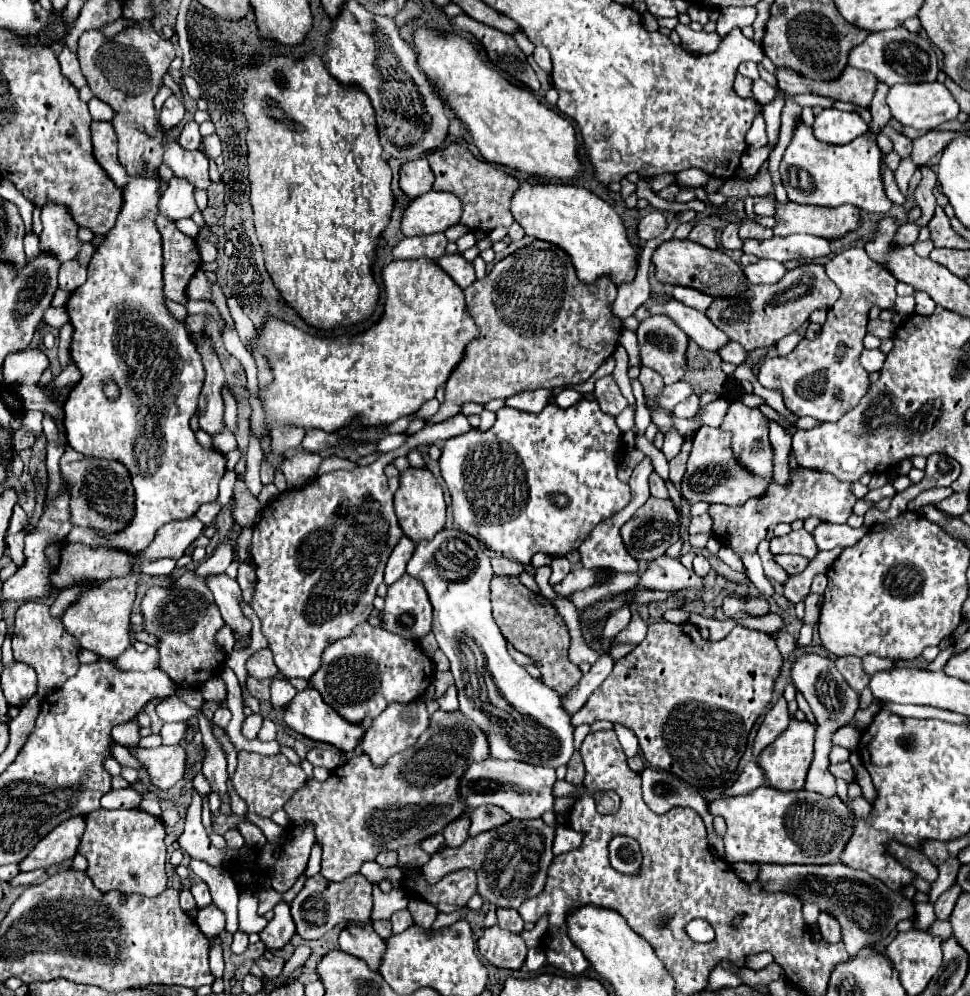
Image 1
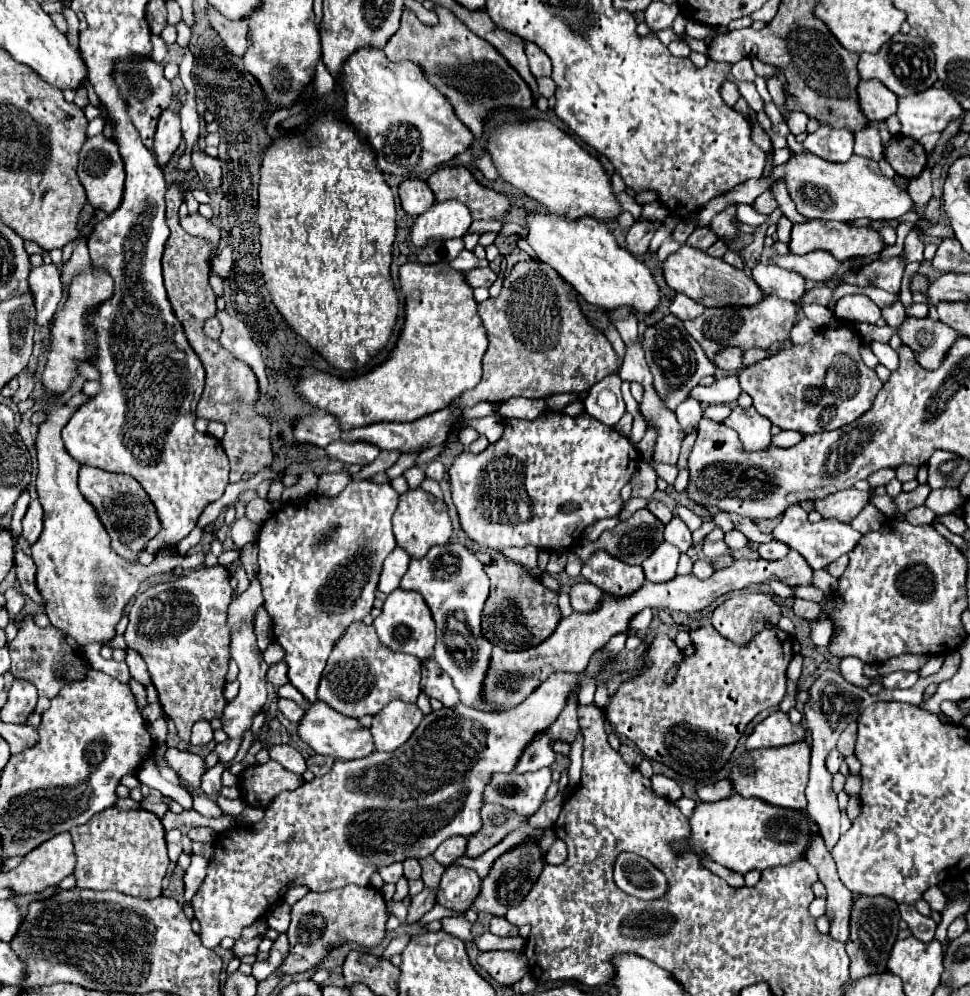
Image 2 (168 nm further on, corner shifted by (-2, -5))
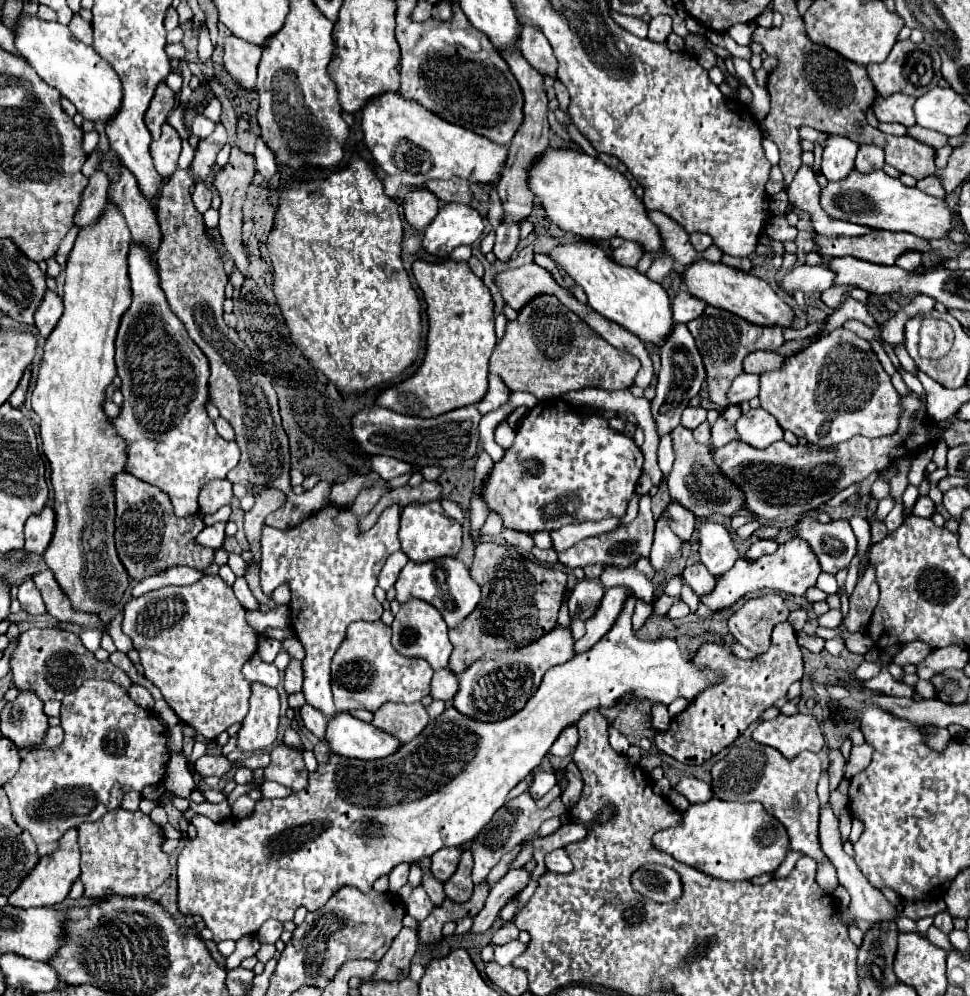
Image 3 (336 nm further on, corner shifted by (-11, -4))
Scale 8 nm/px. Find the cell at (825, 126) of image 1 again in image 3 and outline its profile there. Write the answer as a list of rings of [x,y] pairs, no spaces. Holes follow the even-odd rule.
[[[829,136],[827,146],[823,150],[823,174],[829,182],[845,180],[855,168],[857,144],[845,136]]]

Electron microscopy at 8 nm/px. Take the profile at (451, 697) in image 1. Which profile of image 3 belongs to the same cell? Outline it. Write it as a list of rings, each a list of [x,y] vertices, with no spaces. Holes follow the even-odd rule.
[[[443,668],[443,670],[433,674],[433,680],[431,680],[431,698],[449,702],[455,696],[457,688],[459,688],[457,676],[453,672],[449,674],[449,670]]]

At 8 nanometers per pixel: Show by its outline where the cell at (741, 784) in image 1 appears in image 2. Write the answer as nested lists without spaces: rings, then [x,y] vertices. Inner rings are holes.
[[[724,779],[718,783],[710,783],[710,785],[698,785],[696,793],[702,801],[720,801],[732,795],[732,781]]]

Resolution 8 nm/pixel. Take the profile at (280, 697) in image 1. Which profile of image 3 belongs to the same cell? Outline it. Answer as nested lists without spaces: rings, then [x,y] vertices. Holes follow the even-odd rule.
[[[305,704],[301,708],[301,718],[303,718],[303,724],[309,732],[313,732],[319,740],[325,740],[325,730],[327,730],[327,718],[313,706]]]

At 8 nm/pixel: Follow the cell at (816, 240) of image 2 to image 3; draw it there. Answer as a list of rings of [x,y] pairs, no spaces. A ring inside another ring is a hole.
[[[869,232],[865,236],[839,236],[839,238],[827,238],[827,236],[817,236],[817,244],[825,256],[831,258],[843,258],[843,256],[853,256],[865,262],[873,264],[883,264],[883,266],[893,266],[895,260],[909,252],[917,250],[921,254],[931,252],[931,244],[923,238],[917,238],[913,234],[903,234],[903,232]]]

